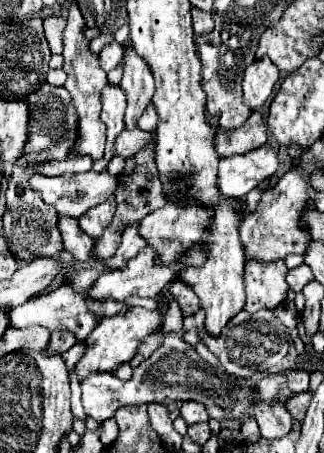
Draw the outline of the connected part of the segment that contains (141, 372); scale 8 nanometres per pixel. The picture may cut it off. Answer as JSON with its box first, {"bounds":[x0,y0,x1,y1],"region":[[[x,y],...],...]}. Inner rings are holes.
{"bounds":[81,331,251,423],"region":[[[183,331],[169,333],[165,343],[139,367],[133,369],[129,381],[121,381],[111,373],[91,373],[81,381],[81,401],[85,413],[97,423],[113,417],[115,411],[123,405],[143,405],[143,403],[173,403],[173,401],[199,401],[207,407],[213,419],[239,419],[243,421],[249,415],[251,389],[245,381],[231,377],[225,369],[207,365],[197,351],[183,341]]]}

